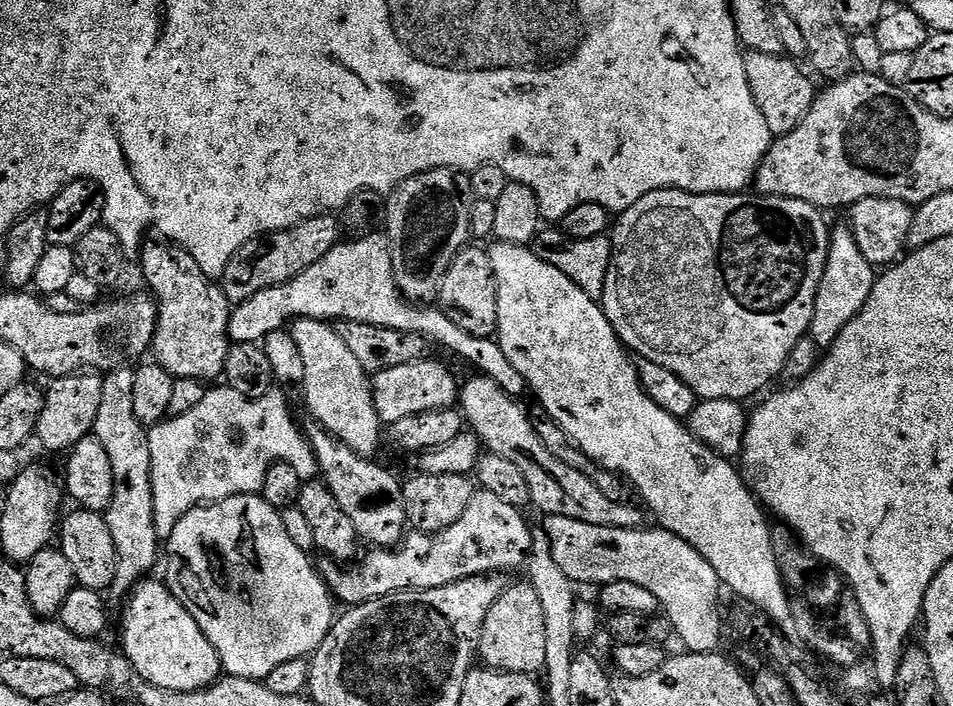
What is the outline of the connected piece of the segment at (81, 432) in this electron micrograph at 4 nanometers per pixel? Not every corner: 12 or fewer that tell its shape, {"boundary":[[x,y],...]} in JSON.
{"boundary":[[104,376],[47,385],[35,439],[67,454],[93,435]]}

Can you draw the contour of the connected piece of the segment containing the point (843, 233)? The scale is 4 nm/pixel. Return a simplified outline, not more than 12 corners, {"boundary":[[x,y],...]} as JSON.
{"boundary":[[847,223],[831,229],[810,338],[820,350],[878,279]]}

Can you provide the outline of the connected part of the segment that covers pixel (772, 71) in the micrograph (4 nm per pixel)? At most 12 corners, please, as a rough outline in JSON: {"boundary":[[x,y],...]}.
{"boundary":[[748,52],[746,78],[776,138],[804,121],[818,88],[787,55]]}

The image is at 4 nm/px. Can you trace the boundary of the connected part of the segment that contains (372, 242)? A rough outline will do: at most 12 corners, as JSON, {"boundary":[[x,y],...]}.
{"boundary":[[383,235],[335,244],[281,288],[235,305],[232,344],[295,320],[419,332],[503,381],[436,306],[413,306]]}

